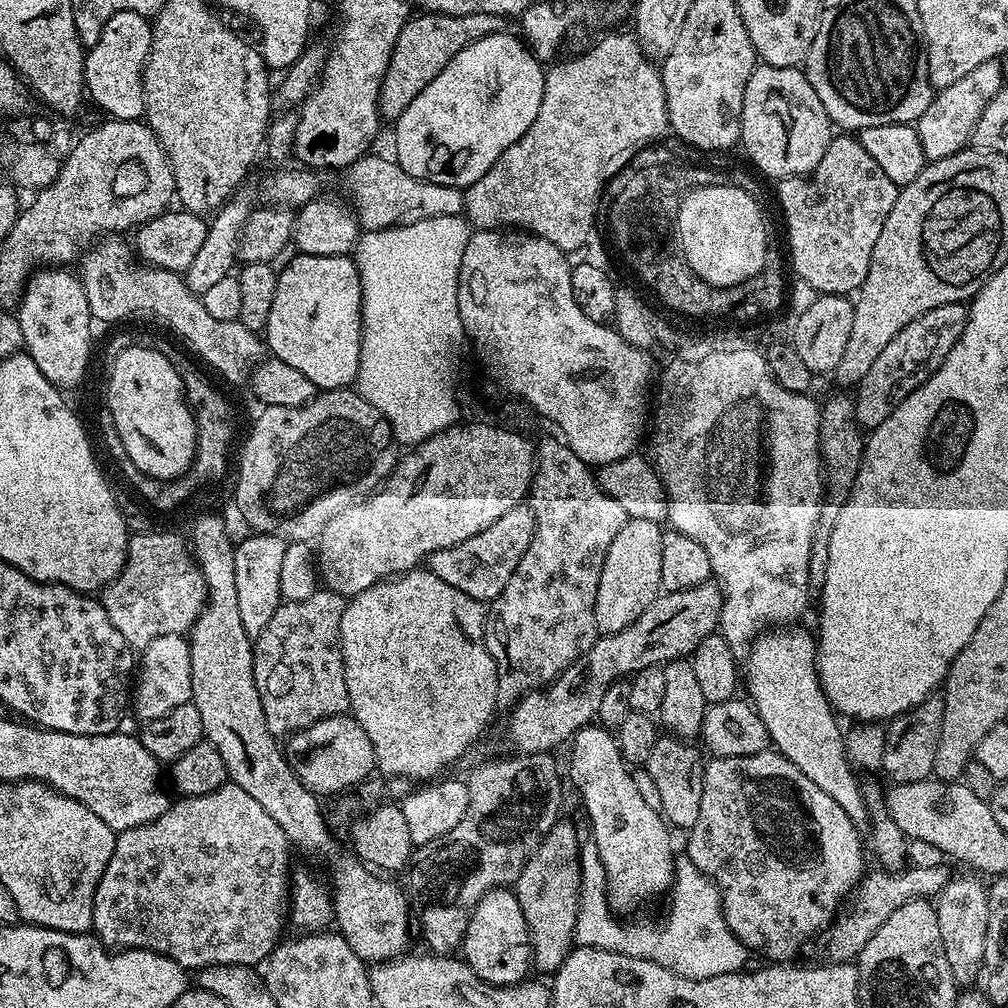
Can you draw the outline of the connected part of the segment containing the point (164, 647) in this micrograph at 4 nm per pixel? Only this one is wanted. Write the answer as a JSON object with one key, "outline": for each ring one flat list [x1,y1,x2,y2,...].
{"outline":[[163,635,156,638,143,649,141,656,132,694,132,708,142,718,141,721,164,717,170,710,191,701,192,671,188,640,184,636]]}

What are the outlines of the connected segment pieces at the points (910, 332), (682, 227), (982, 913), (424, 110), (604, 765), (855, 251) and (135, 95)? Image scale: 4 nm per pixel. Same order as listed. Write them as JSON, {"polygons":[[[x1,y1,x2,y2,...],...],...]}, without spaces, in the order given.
{"polygons":[[[967,303,934,306,934,310,928,310,926,314,914,318,909,325,902,326,902,330,898,330,898,334,886,342,882,354,874,358,870,370,866,370,854,388,856,423,861,429,871,430,886,422,901,400,918,390,918,386,922,386,922,382,926,382,926,378,930,378,930,374,934,374,934,370,946,362,946,354,954,350,954,342,958,342,967,321]],[[730,184,702,185,685,191,677,214,676,238,690,270,694,270,694,274,698,274,702,282,715,288,729,288,759,276,764,271,770,260,770,254,768,254,768,228,764,225,764,212,760,209,760,202,746,190]],[[957,875,941,890,935,901,938,930,946,946,946,962,954,974,957,985,972,986,979,981,980,967,986,954,986,918,988,917,988,888,983,879,975,875]],[[501,30,491,32,489,36,483,36,462,46,462,50,458,50,458,54,454,54,454,58,450,58,450,62,446,62,442,74,438,74,438,78,434,78,434,82,430,82,430,86,426,86,426,90,422,90,422,94,418,94,418,98,414,98,414,102,410,102,410,106,406,106,406,110,402,110,400,117,394,121,394,128,396,128,394,159,402,166,402,170,406,170,406,174,417,176,419,180,429,180,441,184,457,186,473,184,478,182,478,178,482,178,482,174,486,174,486,170,490,170,490,166,494,166,494,162,498,162,498,158,502,158,502,154,506,150,510,150,510,146,514,146,514,142,518,142,518,138,522,138,522,134,526,134,526,130,530,130,530,126,534,126,534,118,538,118,538,106,542,106,546,68,531,47,519,35,516,36,511,36,507,30]],[[603,726,580,728,570,741,572,757,566,764,566,772,572,775,580,796,584,799,584,812,592,827,591,840,598,846,602,864,608,875,608,902,617,913,624,914,640,904,643,896,660,896,669,891,676,874,677,857,672,857,672,840,668,837,669,825,654,806,650,806,638,794,638,786,633,769,620,753,619,739]],[[852,134,833,135,830,146,826,146,826,154,822,154,822,162,818,162,811,176,790,176,787,180,779,181,778,187,780,208,788,223,791,271,793,268,801,276,797,277,812,287,816,294,842,296,859,290,870,270,870,254,874,254,878,234,882,234,882,226,886,226,886,218,890,218,890,210,894,210,900,188,886,178,882,166,878,166,878,162,866,154,860,139]],[[119,12,106,22,98,42,87,49,84,58,84,87,87,95,114,120,140,120,144,114,144,67,152,49,149,17]]]}

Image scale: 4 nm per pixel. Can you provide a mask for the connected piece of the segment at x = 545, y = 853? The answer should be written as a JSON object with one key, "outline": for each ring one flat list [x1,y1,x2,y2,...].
{"outline":[[558,822,544,835,540,845,526,862,522,874,514,885,518,902,522,906,522,914,526,918,526,926,532,945,532,964,540,972,554,974,562,966,564,959,574,947,574,926,578,918,578,902,580,901,580,842,581,833,576,833,572,824]]}

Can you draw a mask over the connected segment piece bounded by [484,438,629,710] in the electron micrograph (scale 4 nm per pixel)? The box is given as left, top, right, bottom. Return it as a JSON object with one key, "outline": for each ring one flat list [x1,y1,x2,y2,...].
{"outline":[[555,439,544,440,541,444,537,443,534,448,536,453,536,472,532,476,530,507,534,514,536,529,534,530,534,538,530,542,530,550,526,550,526,554,522,554,522,562,518,562,518,570,514,570,514,574,510,574,510,582,506,582,506,590,502,590,502,594,498,594,498,598,491,600,486,608,484,645,488,647,488,652,496,663,496,669,498,670,498,698,496,703,504,710,511,709,512,705,521,700,527,692,551,684,574,661,583,658,596,645,598,633,594,622,594,602,598,598,598,578,602,578,602,566,604,565,610,542,614,542,618,530,622,530,624,523,629,520,626,510,622,510,622,506,618,506,618,502,614,502,614,498,610,498,610,494,606,494,606,490,602,490,602,486,596,480,596,472,593,471,590,465,582,462,582,458,578,458,578,454,574,454,574,450,570,450,563,439]]}

